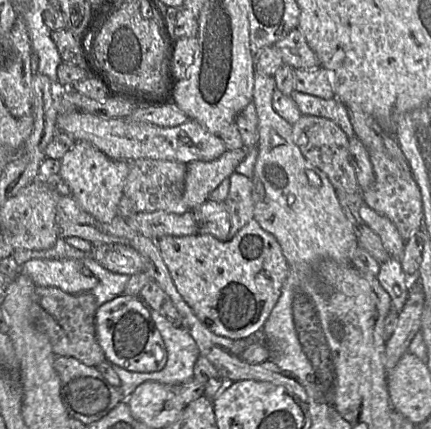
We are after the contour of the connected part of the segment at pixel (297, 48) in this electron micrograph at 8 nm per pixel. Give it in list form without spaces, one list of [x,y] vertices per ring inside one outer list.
[[[298,28],[277,41],[273,47],[281,55],[284,64],[294,69],[304,70],[321,67],[316,53],[310,48],[303,33]]]

